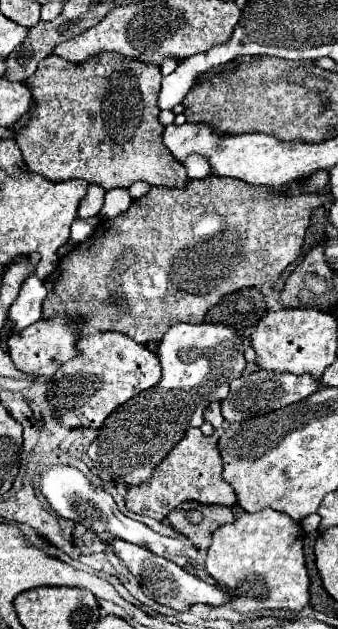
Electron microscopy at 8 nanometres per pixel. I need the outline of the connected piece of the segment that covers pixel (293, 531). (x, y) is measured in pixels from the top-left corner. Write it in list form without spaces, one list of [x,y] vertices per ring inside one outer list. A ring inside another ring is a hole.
[[[262,509],[258,513],[244,513],[234,523],[222,525],[212,535],[212,545],[208,549],[208,557],[204,563],[208,575],[228,589],[230,605],[236,611],[248,613],[256,609],[286,609],[286,611],[302,611],[310,603],[310,577],[304,563],[302,553],[302,527],[292,521],[286,513],[274,509]]]

